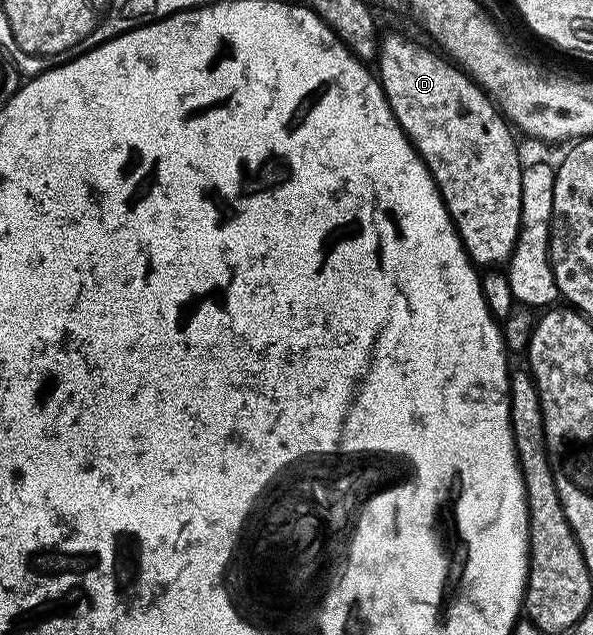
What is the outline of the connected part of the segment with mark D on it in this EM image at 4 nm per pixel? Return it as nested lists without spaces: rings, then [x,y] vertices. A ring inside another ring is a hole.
[[[383,34],[378,39],[377,77],[397,124],[401,124],[405,136],[415,145],[415,151],[423,157],[433,180],[439,185],[439,195],[447,205],[449,216],[455,221],[455,231],[472,262],[479,268],[499,268],[514,252],[521,225],[524,163],[519,162],[516,135],[487,91],[454,62],[432,50],[418,46],[399,34]]]

